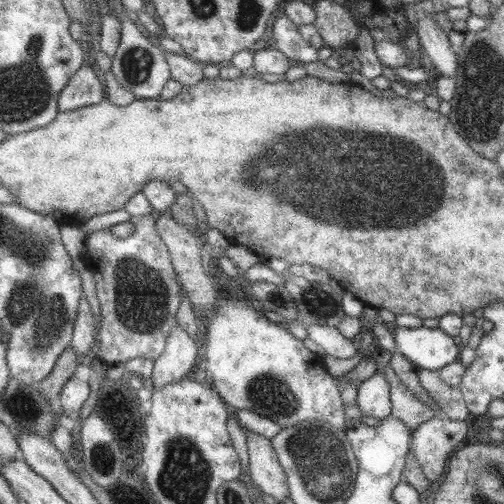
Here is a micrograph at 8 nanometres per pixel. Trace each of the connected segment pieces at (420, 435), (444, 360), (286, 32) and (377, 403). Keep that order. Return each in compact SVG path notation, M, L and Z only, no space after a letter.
M431 417L421 422L411 433L411 452L419 462L419 468L430 483L446 470L449 457L469 437L465 421Z
M395 327L391 330L395 350L420 369L439 370L458 357L461 347L437 328Z
M281 12L275 16L271 26L271 36L275 41L276 49L282 52L291 63L317 61L317 49L303 40L297 32L297 25Z
M384 373L372 374L370 378L358 384L355 403L366 420L377 422L389 415L391 412L389 390L390 387L384 378Z

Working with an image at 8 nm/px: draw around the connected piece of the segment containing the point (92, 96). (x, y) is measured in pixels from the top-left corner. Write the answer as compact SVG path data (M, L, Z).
M85 63L63 89L59 100L60 112L77 110L105 100L103 81L100 75L93 72Z

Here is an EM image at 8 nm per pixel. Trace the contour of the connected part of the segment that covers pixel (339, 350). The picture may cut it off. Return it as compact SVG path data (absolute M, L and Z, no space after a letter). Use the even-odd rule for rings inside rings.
M311 324L305 327L305 333L307 333L307 338L323 348L324 354L327 356L345 360L345 358L353 357L357 351L352 339L341 336L336 328Z

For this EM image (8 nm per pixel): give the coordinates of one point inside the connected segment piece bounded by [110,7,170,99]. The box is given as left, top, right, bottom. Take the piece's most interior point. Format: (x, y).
(138, 64)

